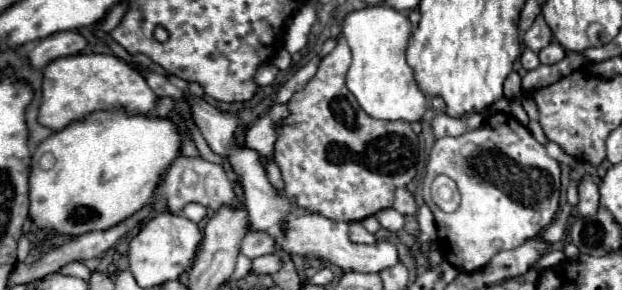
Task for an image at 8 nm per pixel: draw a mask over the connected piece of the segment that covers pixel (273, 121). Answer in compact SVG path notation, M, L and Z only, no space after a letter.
M275 103L245 133L245 147L259 153L263 167L267 167L267 163L271 163L271 159L273 159L277 129L279 129L279 125L285 123L287 117L289 117L289 107L285 103Z

